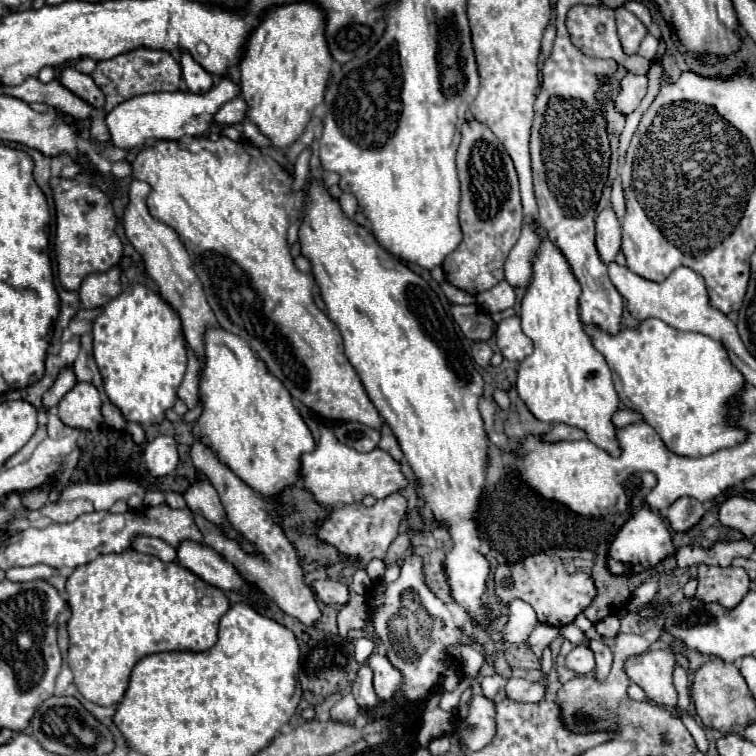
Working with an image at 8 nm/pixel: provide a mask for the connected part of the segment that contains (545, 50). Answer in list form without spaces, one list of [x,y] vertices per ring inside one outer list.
[[[553,24],[547,26],[542,38],[542,53],[545,58],[551,54],[552,46],[556,37],[556,27]]]

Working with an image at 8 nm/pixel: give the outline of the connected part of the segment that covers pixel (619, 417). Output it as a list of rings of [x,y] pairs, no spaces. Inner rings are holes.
[[[620,408],[616,410],[616,414],[612,416],[612,424],[616,428],[622,428],[622,426],[628,426],[628,424],[636,424],[640,422],[640,414],[636,414],[636,410],[628,410],[628,408]]]

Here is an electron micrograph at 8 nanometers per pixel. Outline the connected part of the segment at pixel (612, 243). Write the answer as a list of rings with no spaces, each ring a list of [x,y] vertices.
[[[606,208],[596,218],[596,248],[604,264],[612,264],[620,250],[620,222],[612,208]]]

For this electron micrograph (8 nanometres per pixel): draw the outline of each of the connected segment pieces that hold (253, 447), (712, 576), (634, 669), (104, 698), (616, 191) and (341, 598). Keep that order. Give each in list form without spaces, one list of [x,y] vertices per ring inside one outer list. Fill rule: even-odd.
[[[212,328],[206,332],[206,368],[200,378],[200,398],[204,402],[204,412],[196,420],[194,436],[200,436],[204,444],[212,446],[216,456],[254,492],[262,498],[268,494],[280,494],[284,486],[294,486],[300,482],[300,454],[312,452],[316,448],[312,432],[304,424],[300,412],[294,408],[290,392],[284,384],[268,374],[262,360],[258,360],[250,346],[222,328]]]
[[[698,566],[696,598],[702,602],[720,602],[724,608],[734,608],[748,592],[750,578],[744,568]]]
[[[652,650],[640,656],[634,656],[626,662],[626,674],[636,682],[650,700],[676,706],[676,688],[672,672],[676,666],[676,656],[670,650]]]
[[[126,550],[124,554],[102,554],[96,560],[78,566],[66,582],[66,592],[72,610],[72,618],[68,620],[68,664],[80,694],[100,706],[114,706],[124,698],[130,672],[144,656],[170,650],[202,652],[212,648],[218,640],[220,618],[230,608],[224,590],[204,582],[176,562],[160,562],[160,558],[136,550]]]
[[[618,180],[612,184],[612,208],[616,210],[618,218],[624,216],[624,194],[622,194],[622,188],[620,188]]]
[[[316,580],[312,584],[312,590],[316,594],[318,601],[324,604],[348,604],[350,600],[350,588],[344,582],[334,582],[334,580]]]

